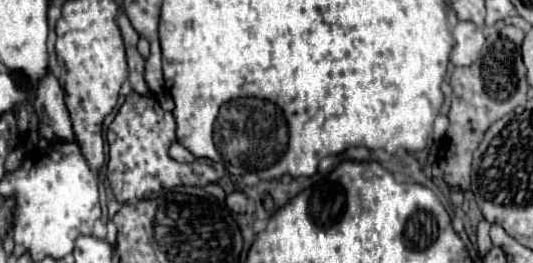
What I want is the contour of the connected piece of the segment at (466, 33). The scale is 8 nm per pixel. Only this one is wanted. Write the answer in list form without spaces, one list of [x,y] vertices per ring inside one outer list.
[[[457,22],[453,28],[455,48],[451,50],[453,66],[469,66],[477,60],[481,46],[485,44],[483,32],[473,22]]]

